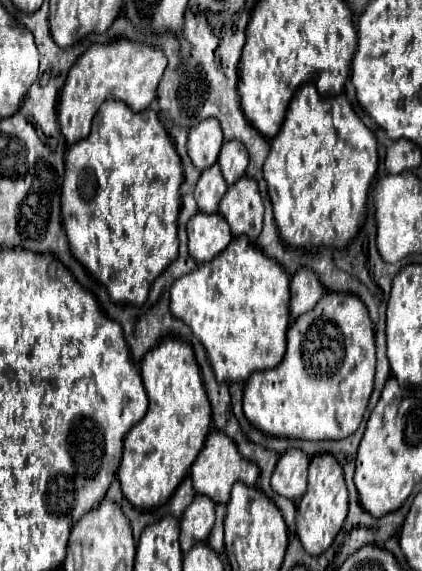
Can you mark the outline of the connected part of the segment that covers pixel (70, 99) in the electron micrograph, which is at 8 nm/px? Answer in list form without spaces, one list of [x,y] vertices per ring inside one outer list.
[[[120,38],[110,44],[92,44],[70,68],[66,84],[60,92],[58,102],[58,124],[66,144],[74,144],[88,136],[92,118],[96,116],[100,104],[108,98],[122,100],[134,112],[146,110],[156,98],[156,86],[164,74],[166,56],[162,50],[142,46],[138,42]]]

